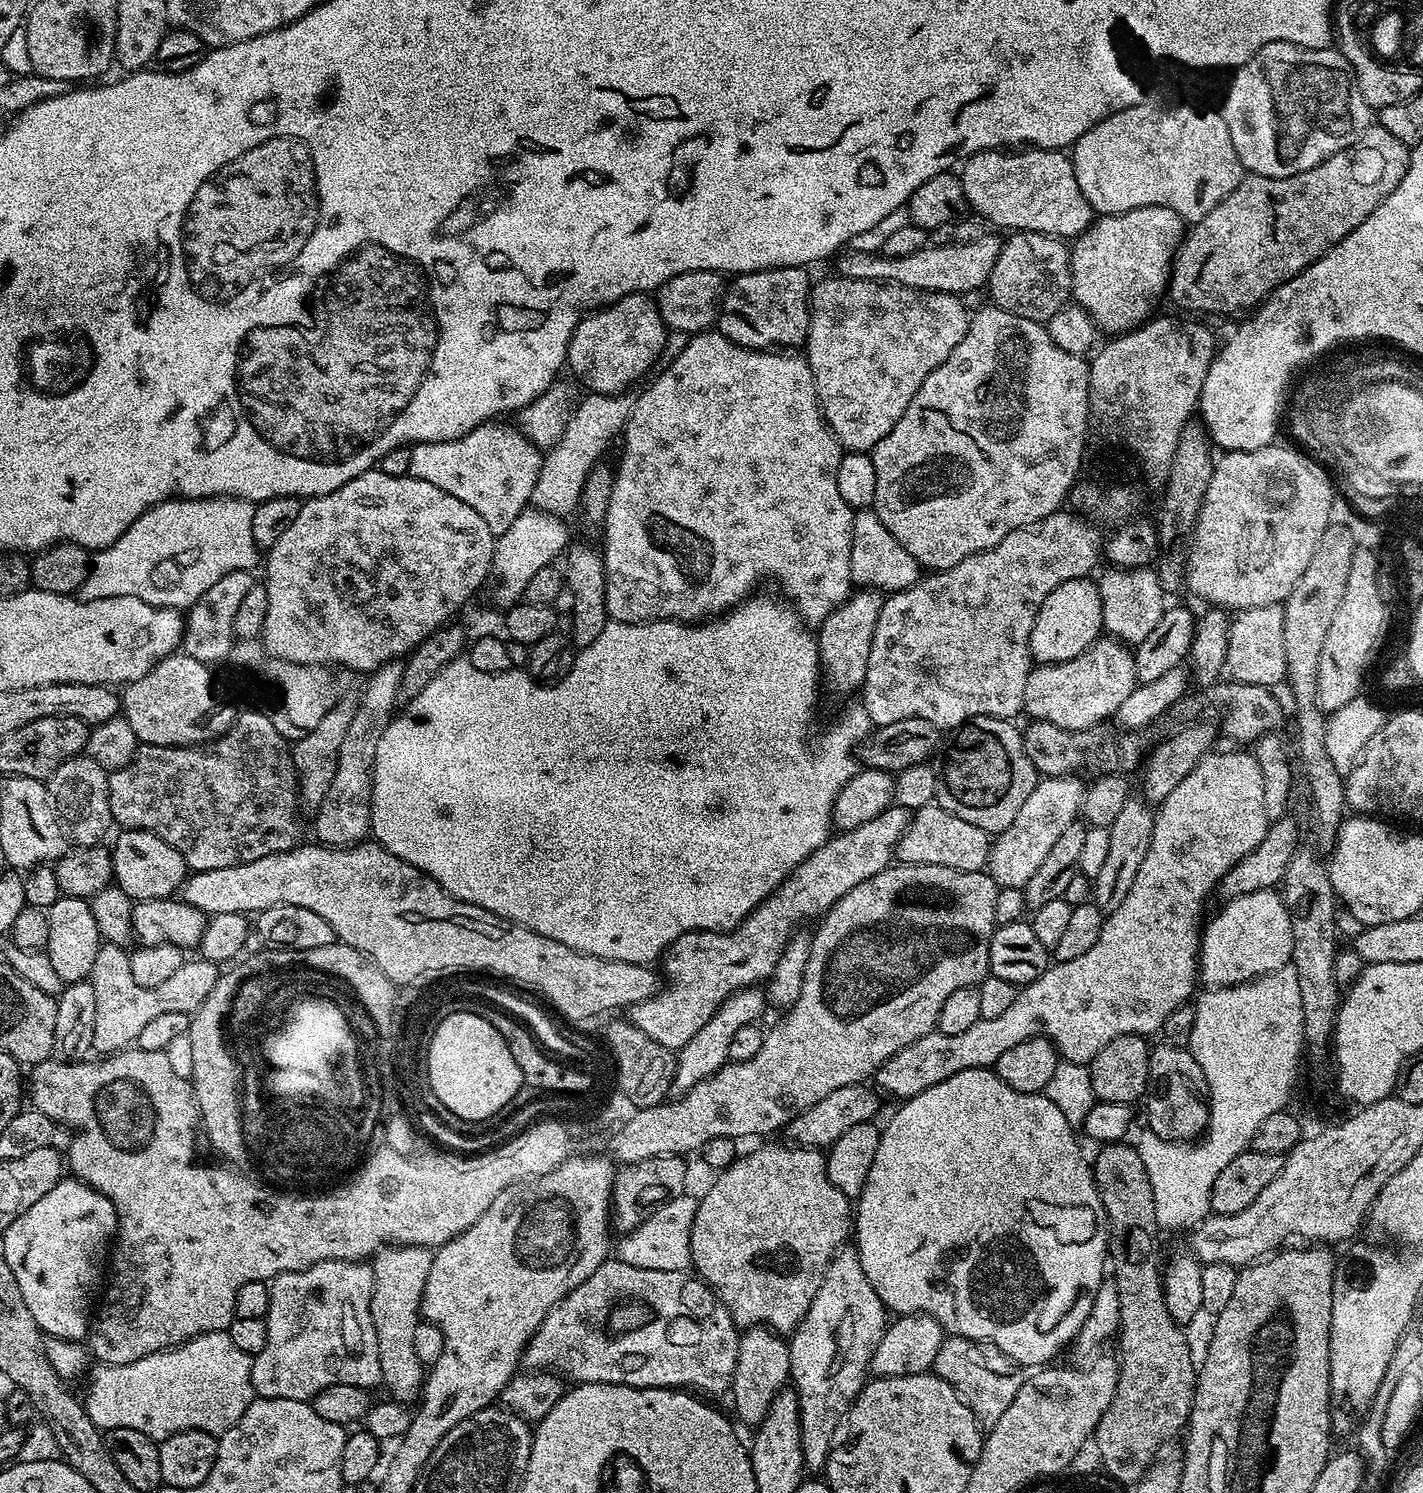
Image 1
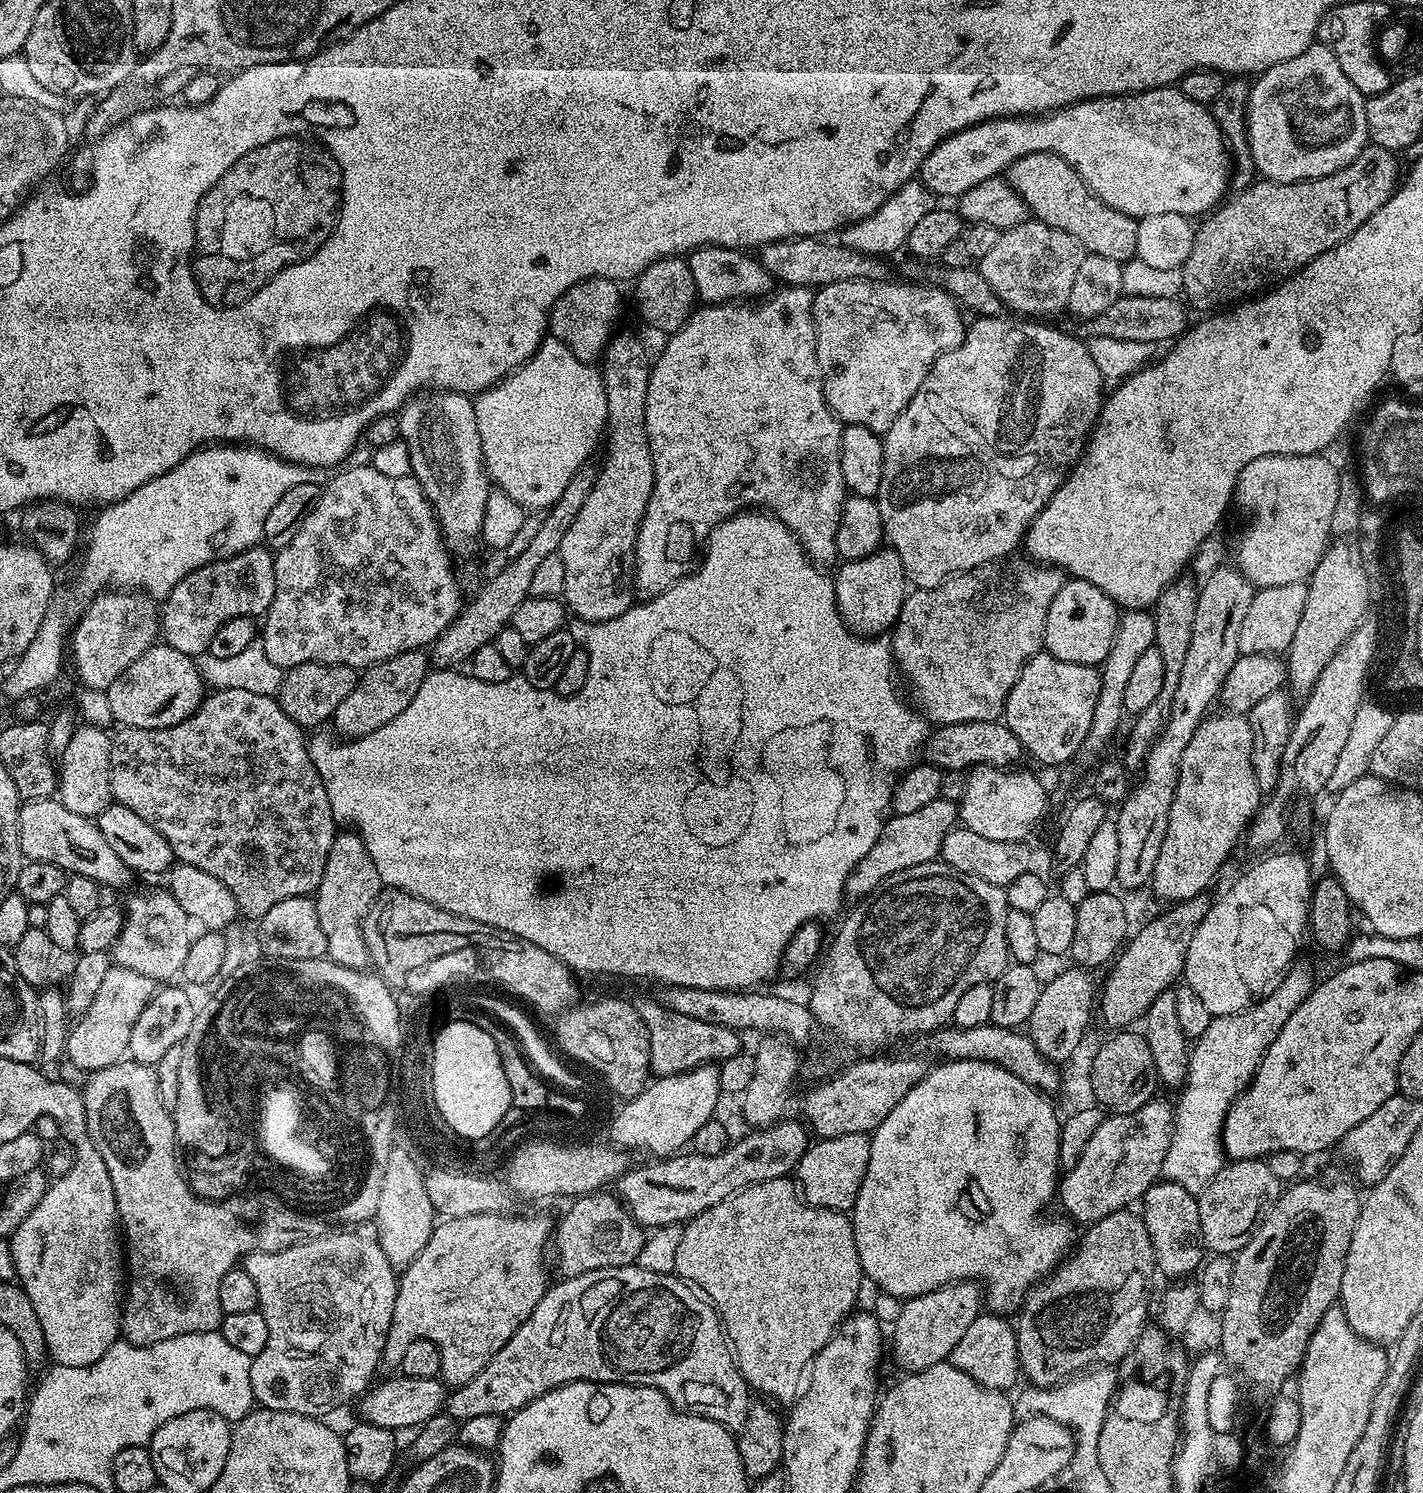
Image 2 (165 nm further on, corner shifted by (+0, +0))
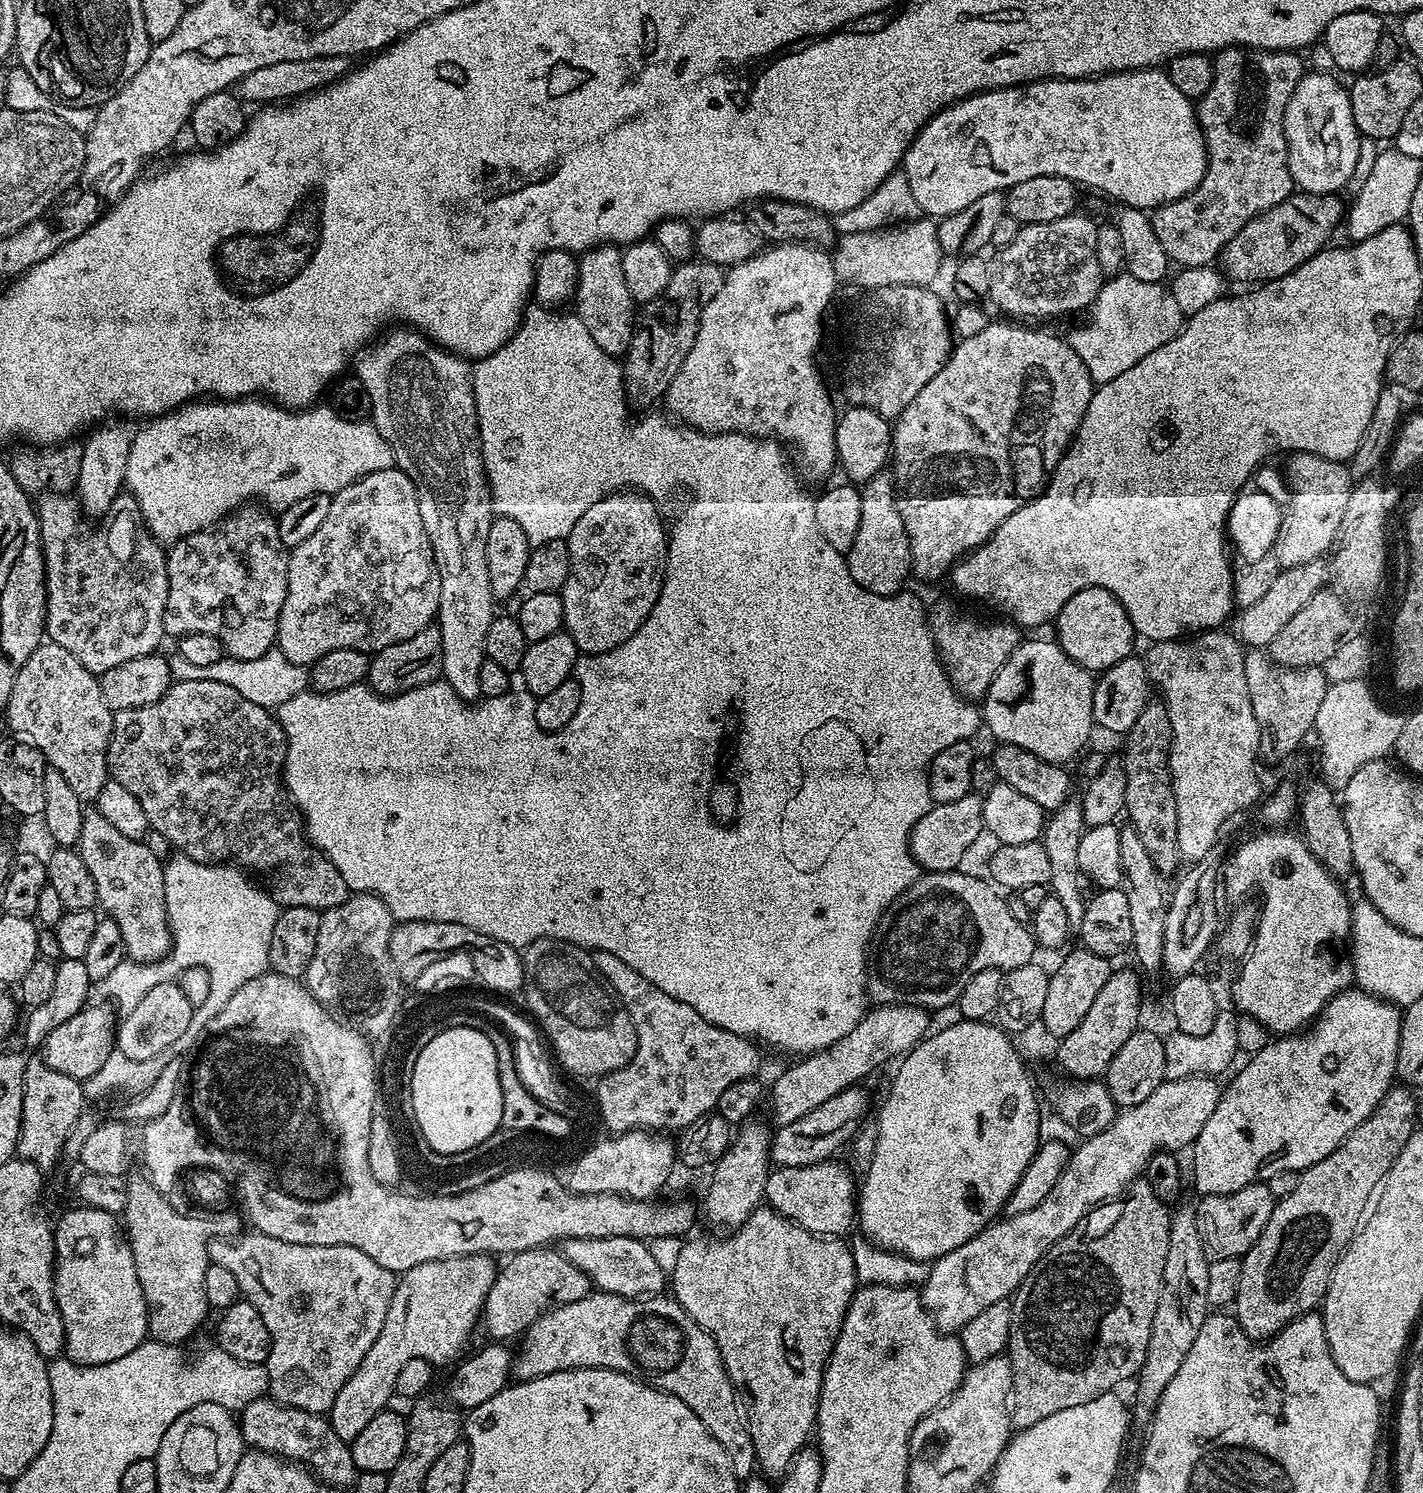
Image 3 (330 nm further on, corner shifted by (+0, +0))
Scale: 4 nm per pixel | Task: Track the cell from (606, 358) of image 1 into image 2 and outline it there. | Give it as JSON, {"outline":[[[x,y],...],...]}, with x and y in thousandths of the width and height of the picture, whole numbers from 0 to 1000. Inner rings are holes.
{"outline":[[[415,186],[401,192],[385,210],[387,227],[398,231],[403,240],[411,242],[421,242],[424,232],[431,224],[430,219],[436,214],[436,193],[434,188],[426,186]]]}

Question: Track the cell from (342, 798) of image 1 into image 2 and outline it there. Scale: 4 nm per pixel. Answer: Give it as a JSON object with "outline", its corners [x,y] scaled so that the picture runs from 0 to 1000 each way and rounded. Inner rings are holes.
{"outline":[[[242,557],[237,559],[236,563],[232,567],[232,575],[229,575],[229,583],[221,602],[223,618],[229,625],[230,642],[244,648],[256,650],[260,646],[256,628],[256,616],[261,609],[261,605],[266,601],[268,593],[266,580],[263,580],[263,575],[260,575],[254,561],[249,557]]]}

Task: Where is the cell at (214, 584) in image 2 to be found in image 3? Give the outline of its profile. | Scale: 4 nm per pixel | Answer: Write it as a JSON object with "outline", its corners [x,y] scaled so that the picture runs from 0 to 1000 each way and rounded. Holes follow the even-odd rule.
{"outline":[[[172,339],[167,340],[154,351],[124,362],[117,368],[118,400],[115,422],[119,427],[150,425],[150,427],[157,431],[158,437],[167,442],[184,441],[184,438],[187,438],[194,431],[195,414],[202,397],[204,373],[204,368],[198,363],[194,350],[195,346],[190,342],[183,339]]]}

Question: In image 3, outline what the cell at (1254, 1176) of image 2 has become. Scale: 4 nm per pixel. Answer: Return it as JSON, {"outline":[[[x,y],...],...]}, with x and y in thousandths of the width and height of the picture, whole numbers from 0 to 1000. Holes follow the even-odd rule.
{"outline":[[[888,792],[873,794],[873,797],[867,797],[867,800],[843,801],[841,806],[842,825],[849,841],[852,844],[874,842],[878,835],[884,832],[890,818],[892,818],[897,805],[897,802]]]}

